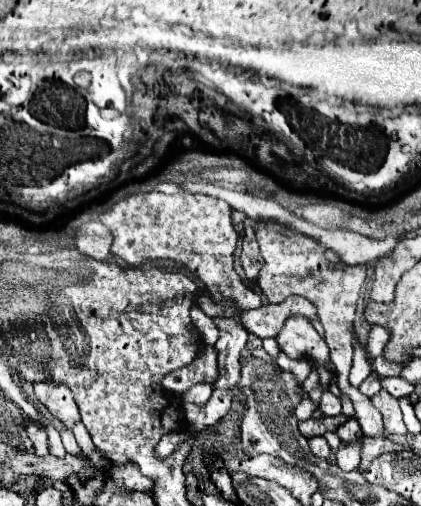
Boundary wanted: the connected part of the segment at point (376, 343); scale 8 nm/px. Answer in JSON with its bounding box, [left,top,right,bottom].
[366,326,388,358]

